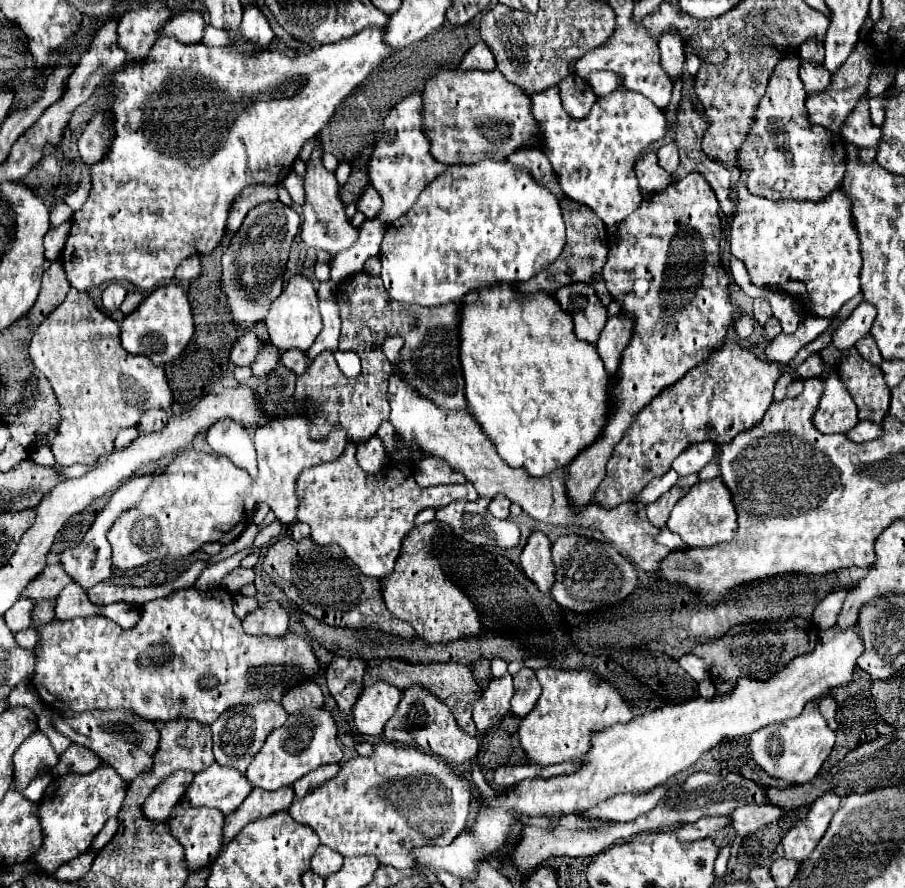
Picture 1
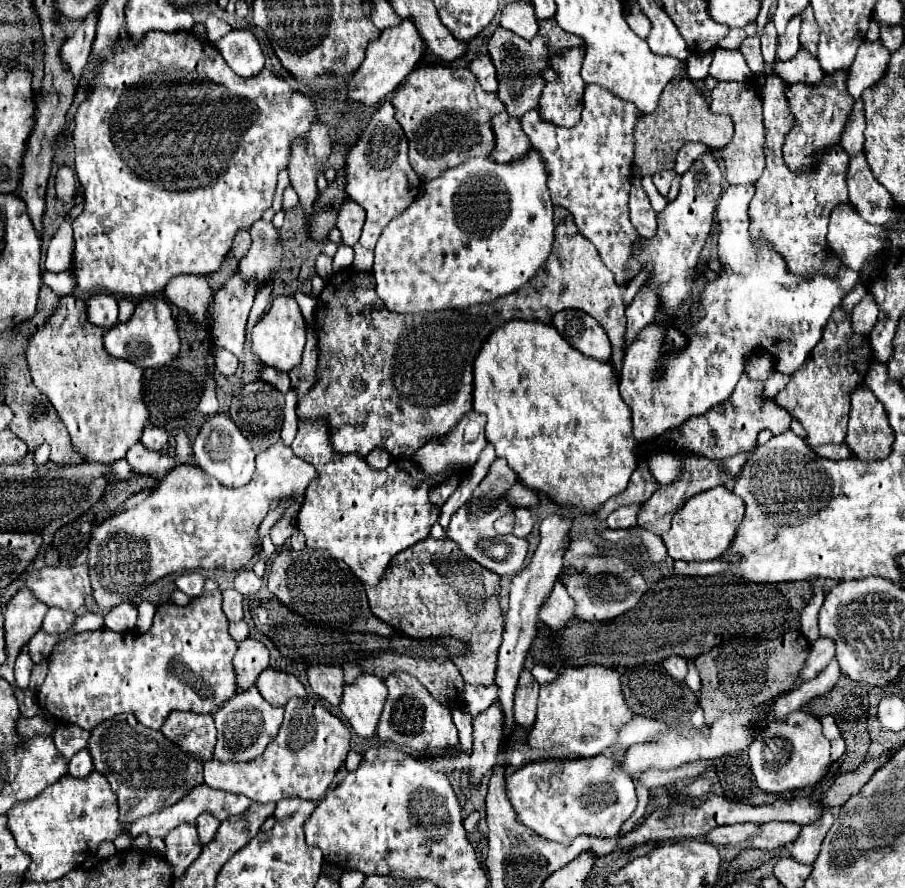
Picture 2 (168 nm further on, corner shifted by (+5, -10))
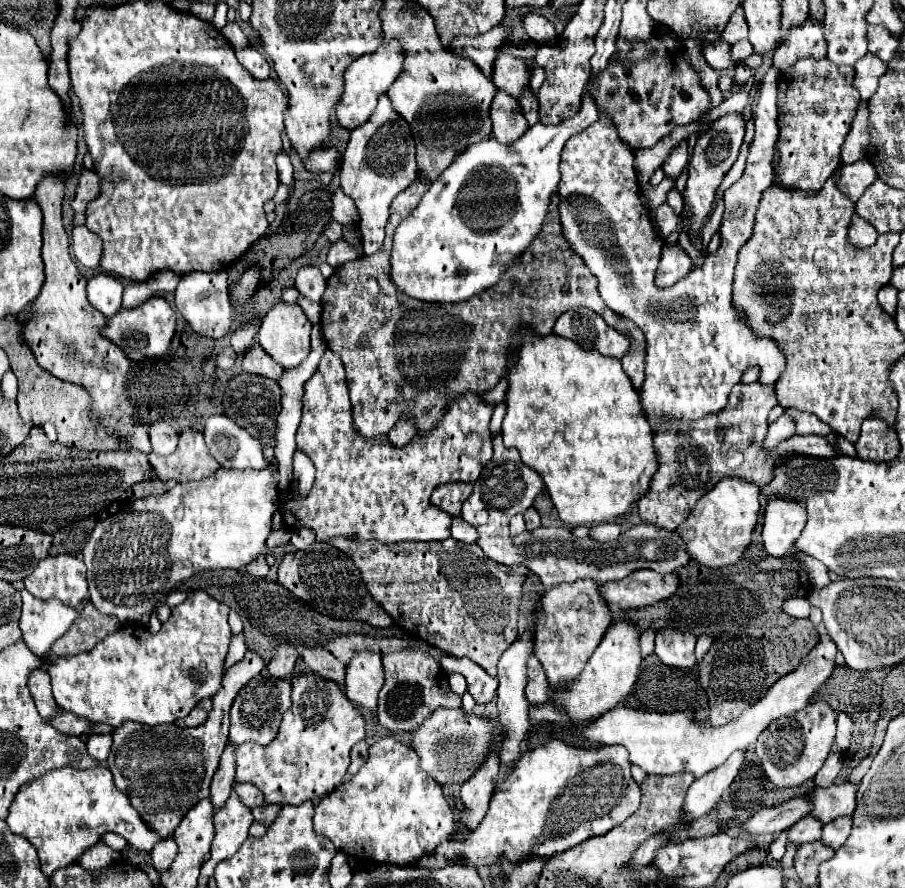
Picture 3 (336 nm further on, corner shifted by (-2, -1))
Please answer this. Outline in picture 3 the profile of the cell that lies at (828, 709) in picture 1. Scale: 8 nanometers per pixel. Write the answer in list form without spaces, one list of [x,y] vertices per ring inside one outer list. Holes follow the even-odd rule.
[[[837,712],[837,746],[843,750],[849,748],[849,742],[851,742],[851,734],[853,734],[853,720],[849,714],[845,712]]]

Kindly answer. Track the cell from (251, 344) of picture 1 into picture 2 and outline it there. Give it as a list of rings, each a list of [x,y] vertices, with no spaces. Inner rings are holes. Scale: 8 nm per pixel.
[[[218,349],[216,351],[216,369],[224,375],[230,377],[236,373],[236,355],[232,355],[226,349]]]

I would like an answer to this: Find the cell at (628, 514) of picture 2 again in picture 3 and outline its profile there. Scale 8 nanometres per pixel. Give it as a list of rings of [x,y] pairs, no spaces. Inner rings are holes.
[[[601,522],[601,524],[591,524],[591,538],[599,542],[611,542],[621,534],[621,524],[617,522]]]

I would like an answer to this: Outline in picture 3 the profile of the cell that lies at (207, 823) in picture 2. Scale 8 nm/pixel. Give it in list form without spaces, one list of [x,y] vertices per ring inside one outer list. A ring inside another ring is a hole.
[[[227,744],[225,752],[221,756],[221,762],[219,762],[219,770],[215,772],[211,788],[209,788],[211,790],[209,800],[215,810],[223,808],[223,804],[227,802],[227,798],[231,794],[233,782],[235,782],[235,760],[231,760],[231,748],[233,748],[233,744]]]

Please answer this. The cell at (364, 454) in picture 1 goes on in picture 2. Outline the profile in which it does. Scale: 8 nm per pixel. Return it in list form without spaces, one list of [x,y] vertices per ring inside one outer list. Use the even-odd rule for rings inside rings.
[[[378,447],[378,449],[374,449],[374,451],[366,457],[366,461],[368,461],[370,467],[374,467],[374,469],[386,469],[386,467],[390,465],[390,453],[388,453],[386,449]]]

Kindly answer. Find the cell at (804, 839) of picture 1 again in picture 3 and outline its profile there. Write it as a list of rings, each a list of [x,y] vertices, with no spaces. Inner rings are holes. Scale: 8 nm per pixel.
[[[835,818],[833,822],[829,824],[823,824],[823,834],[821,834],[821,842],[833,850],[837,850],[843,840],[847,840],[849,836],[849,830],[851,830],[851,820],[845,818]]]

